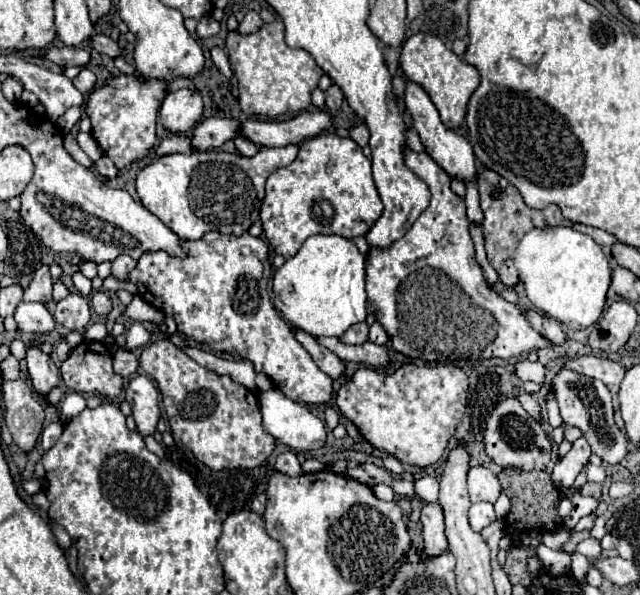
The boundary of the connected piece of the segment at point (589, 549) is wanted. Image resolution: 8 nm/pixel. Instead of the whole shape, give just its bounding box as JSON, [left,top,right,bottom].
[576,538,602,558]

